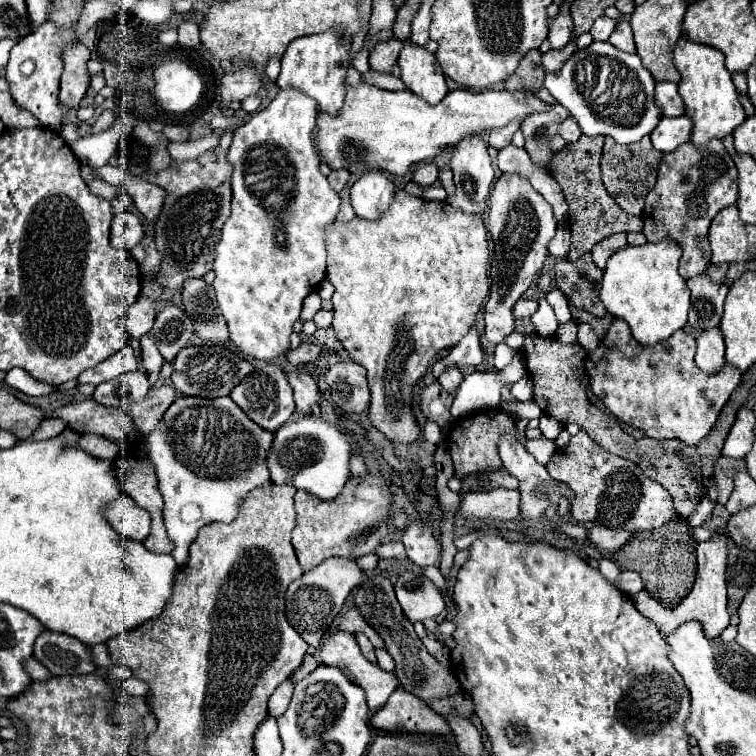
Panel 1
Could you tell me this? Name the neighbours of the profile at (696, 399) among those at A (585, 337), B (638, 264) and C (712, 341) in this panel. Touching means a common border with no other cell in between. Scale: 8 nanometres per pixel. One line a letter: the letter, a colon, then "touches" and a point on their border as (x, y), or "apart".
A: touches (595, 349)
B: touches (637, 340)
C: touches (698, 365)

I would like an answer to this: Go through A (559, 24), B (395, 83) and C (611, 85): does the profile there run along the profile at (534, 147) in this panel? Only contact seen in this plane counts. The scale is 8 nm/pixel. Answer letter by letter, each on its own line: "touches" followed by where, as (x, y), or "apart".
A: apart
B: apart
C: touches (563, 107)

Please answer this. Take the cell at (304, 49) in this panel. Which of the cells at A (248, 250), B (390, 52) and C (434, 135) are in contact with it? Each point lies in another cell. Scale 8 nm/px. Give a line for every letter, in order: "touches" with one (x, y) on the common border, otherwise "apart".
A: touches (304, 94)
B: apart
C: touches (339, 108)

